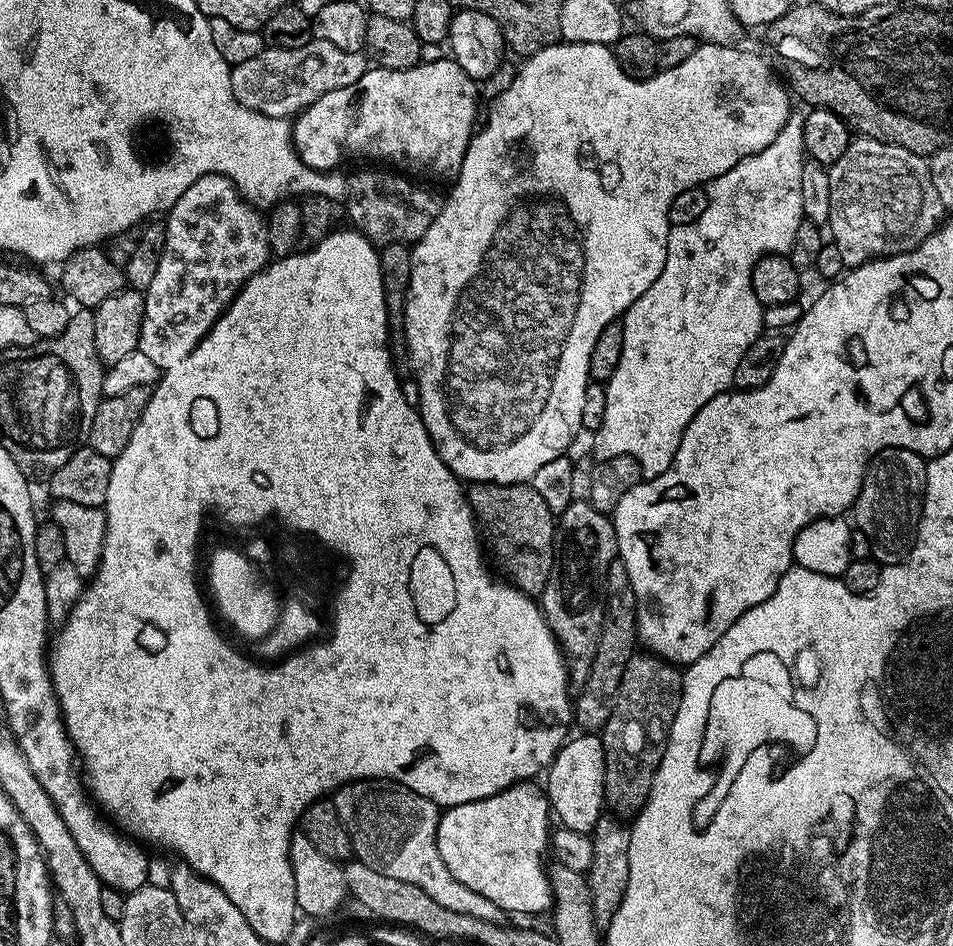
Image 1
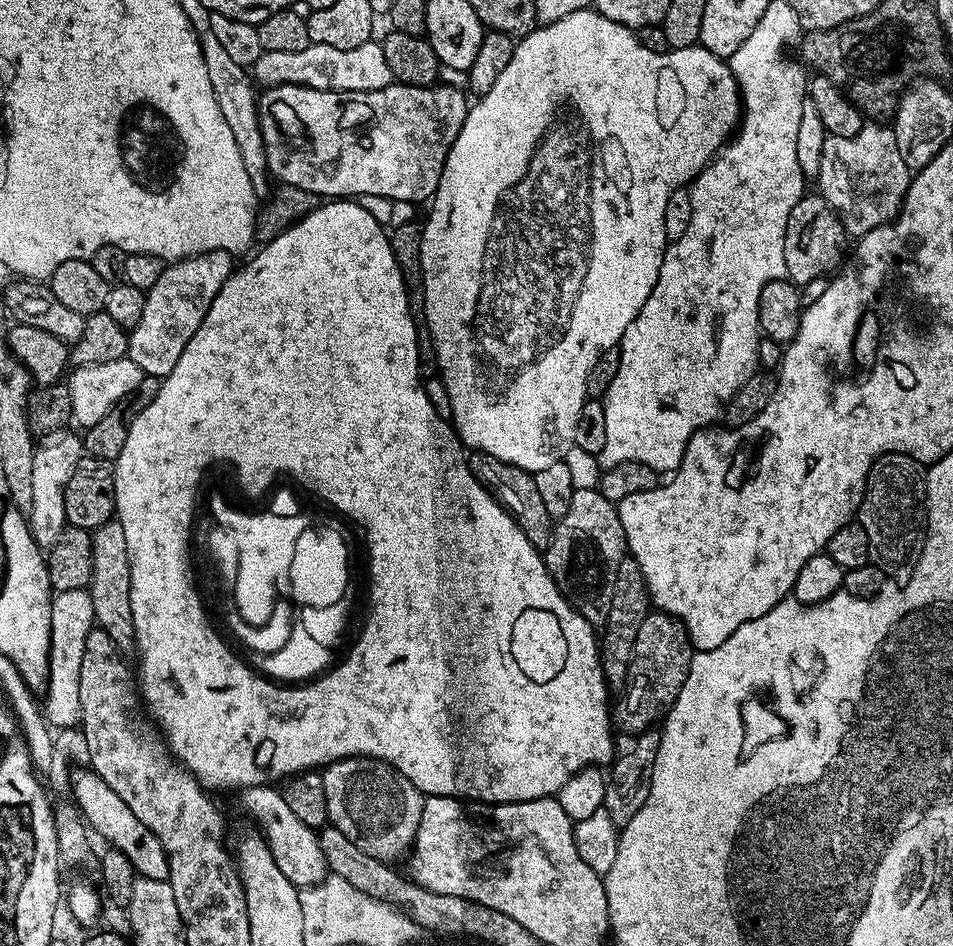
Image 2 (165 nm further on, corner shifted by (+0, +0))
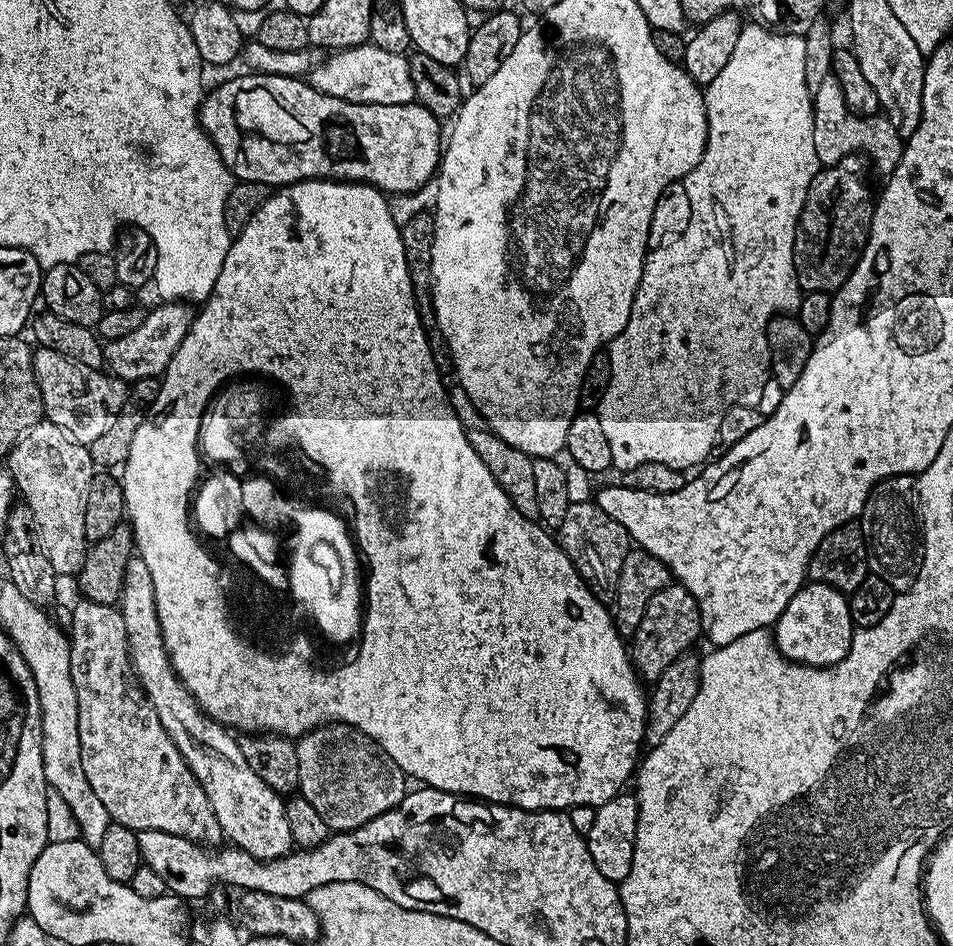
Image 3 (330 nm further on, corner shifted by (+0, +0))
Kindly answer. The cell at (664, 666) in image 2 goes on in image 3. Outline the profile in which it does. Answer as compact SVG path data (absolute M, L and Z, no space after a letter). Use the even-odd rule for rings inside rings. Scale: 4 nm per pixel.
M670 583L654 598L650 598L646 606L646 614L642 614L642 622L638 622L636 635L630 640L630 659L644 682L655 682L663 671L680 655L687 653L696 639L701 639L700 611L698 602L690 590L678 583Z

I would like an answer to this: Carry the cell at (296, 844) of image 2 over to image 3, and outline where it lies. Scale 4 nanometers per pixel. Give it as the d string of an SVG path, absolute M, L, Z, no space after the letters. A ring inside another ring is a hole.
M133 554L126 562L118 607L122 614L122 622L126 626L126 642L128 643L128 657L132 659L132 673L136 675L136 681L147 696L150 706L158 714L158 722L162 722L174 746L178 746L186 766L190 766L194 778L198 778L206 798L210 798L214 818L218 818L218 826L222 826L225 837L235 847L246 850L246 854L259 860L277 860L288 855L293 851L294 845L290 834L290 822L286 822L284 813L285 801L281 793L270 790L270 786L266 786L266 782L262 782L262 778L258 778L258 774L250 770L246 758L242 758L239 739L223 724L219 724L217 720L211 720L200 709L200 703L190 694L190 690L186 690L184 684L177 678L176 672L172 669L158 622L158 610L154 602L154 582L150 582L150 570L146 570L146 562L142 562L138 554Z

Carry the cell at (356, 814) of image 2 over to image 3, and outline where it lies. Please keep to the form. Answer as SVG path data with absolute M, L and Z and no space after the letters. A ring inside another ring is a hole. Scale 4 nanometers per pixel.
M321 724L313 732L299 737L296 740L296 749L299 795L304 796L306 802L310 802L314 810L318 810L318 814L322 814L322 822L326 822L326 826L333 833L349 832L358 826L366 826L366 822L386 814L392 808L399 808L409 791L409 781L398 762L394 762L394 758L390 758L390 754L382 750L382 746L378 746L374 738L362 734L362 730L349 724Z

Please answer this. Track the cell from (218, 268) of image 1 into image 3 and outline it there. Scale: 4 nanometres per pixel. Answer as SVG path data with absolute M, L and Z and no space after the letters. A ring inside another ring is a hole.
M160 302L157 305L153 312L149 311L145 315L142 326L138 326L134 334L126 334L126 338L107 341L104 358L111 375L125 382L135 382L151 376L163 377L174 354L186 338L194 316L191 311L188 313L189 305L184 302Z

